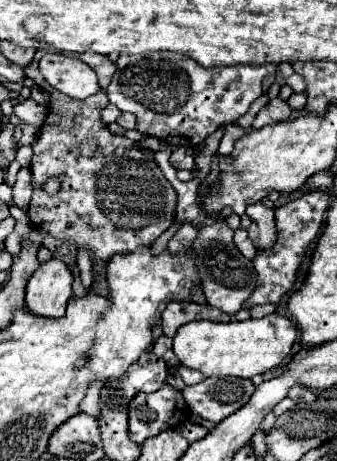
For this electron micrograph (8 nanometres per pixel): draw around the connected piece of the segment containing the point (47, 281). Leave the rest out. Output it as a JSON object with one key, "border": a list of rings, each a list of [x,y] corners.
{"border":[[[51,258],[41,264],[27,284],[25,302],[29,312],[45,318],[61,318],[71,300],[71,284],[73,276],[61,260]]]}

